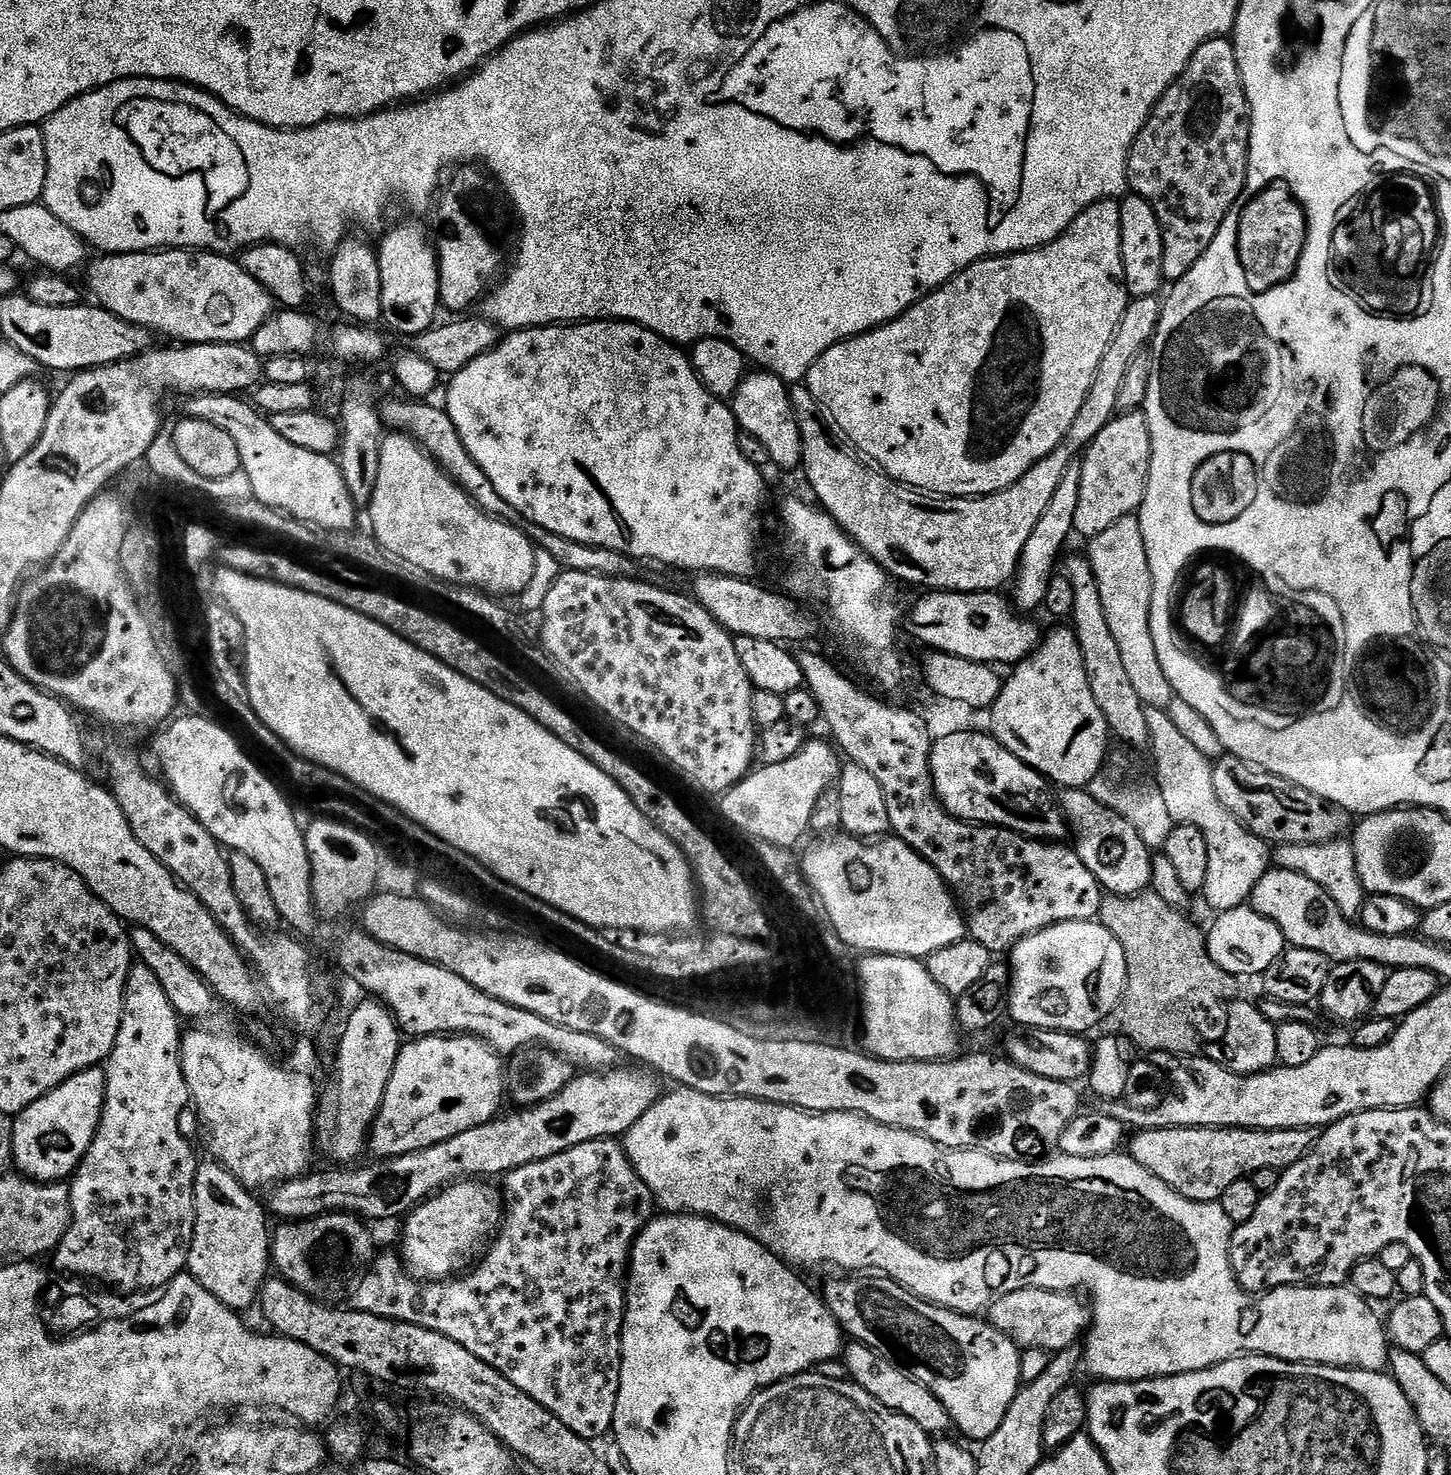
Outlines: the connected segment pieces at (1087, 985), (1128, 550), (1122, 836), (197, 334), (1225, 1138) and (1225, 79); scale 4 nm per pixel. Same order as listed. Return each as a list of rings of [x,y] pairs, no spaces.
[[[1067,920],[1061,924],[1044,928],[1041,932],[1023,936],[1023,938],[1010,949],[1010,957],[1011,956],[1006,1012],[1009,1017],[1012,1015],[1013,1018],[1020,1023],[1017,1025],[1023,1026],[1024,1028],[1049,1028],[1050,1030],[1058,1030],[1059,1032],[1088,1034],[1091,1028],[1098,1027],[1107,1016],[1109,1019],[1109,1017],[1115,1013],[1116,1009],[1120,1007],[1120,999],[1124,997],[1124,990],[1128,987],[1128,967],[1126,966],[1126,954],[1122,950],[1122,942],[1118,938],[1114,938],[1114,934],[1110,934],[1110,930],[1106,930],[1106,926],[1096,920],[1083,920],[1082,922]]]
[[[1135,515],[1118,518],[1110,530],[1091,537],[1092,544],[1086,549],[1088,561],[1092,563],[1094,574],[1098,578],[1098,594],[1102,594],[1102,610],[1106,610],[1106,622],[1110,622],[1110,634],[1118,642],[1122,662],[1130,677],[1130,683],[1138,698],[1148,708],[1163,708],[1168,717],[1182,730],[1182,735],[1202,754],[1215,762],[1225,755],[1222,738],[1214,734],[1214,726],[1190,706],[1190,702],[1174,699],[1174,693],[1154,650],[1154,638],[1150,630],[1150,606],[1152,605],[1152,575],[1150,562],[1146,558],[1146,546],[1142,538],[1142,526]]]
[[[1070,788],[1061,791],[1058,803],[1064,809],[1071,835],[1076,836],[1074,851],[1082,858],[1082,866],[1094,874],[1105,893],[1113,896],[1141,895],[1152,883],[1153,853],[1142,842],[1138,830],[1126,822],[1114,810],[1098,803],[1091,791],[1083,788]]]
[[[157,250],[155,252],[128,252],[125,254],[104,254],[99,257],[88,268],[88,288],[96,295],[95,303],[101,308],[105,308],[110,314],[122,318],[131,324],[137,324],[148,329],[153,334],[161,332],[164,336],[169,336],[172,342],[179,342],[181,345],[189,344],[244,344],[251,341],[252,335],[264,325],[264,323],[274,314],[274,301],[272,295],[264,289],[246,270],[241,268],[235,259],[225,258],[223,255],[203,250]]]
[[[1145,1128],[1135,1133],[1136,1137],[1131,1137],[1130,1155],[1134,1162],[1138,1162],[1146,1170],[1150,1170],[1150,1174],[1157,1176],[1162,1182],[1166,1182],[1166,1186],[1170,1186],[1178,1194],[1182,1194],[1186,1198],[1190,1198],[1194,1202],[1206,1202],[1211,1204],[1219,1201],[1220,1195],[1226,1190],[1228,1186],[1238,1182],[1244,1177],[1251,1177],[1252,1173],[1258,1170],[1266,1170],[1267,1168],[1279,1168],[1281,1170],[1294,1166],[1294,1162],[1298,1162],[1304,1156],[1307,1156],[1312,1145],[1315,1144],[1317,1138],[1317,1131],[1310,1128],[1291,1128],[1290,1130],[1270,1130],[1269,1132],[1259,1132],[1256,1128]]]
[[[1221,38],[1206,42],[1194,52],[1194,58],[1186,66],[1186,70],[1168,88],[1166,94],[1156,103],[1154,110],[1148,116],[1147,122],[1142,126],[1138,138],[1133,142],[1132,149],[1128,155],[1128,187],[1135,195],[1147,200],[1149,206],[1160,223],[1162,230],[1162,274],[1165,281],[1175,282],[1184,277],[1188,271],[1206,254],[1210,242],[1218,234],[1222,222],[1230,214],[1230,210],[1238,202],[1240,195],[1244,193],[1248,182],[1248,147],[1252,137],[1252,117],[1248,111],[1248,99],[1244,93],[1244,83],[1238,70],[1236,61],[1236,46],[1231,39]]]

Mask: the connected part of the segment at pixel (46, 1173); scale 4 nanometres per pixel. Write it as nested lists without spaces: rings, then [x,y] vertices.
[[[103,1067],[84,1068],[15,1113],[12,1124],[12,1156],[23,1175],[41,1182],[60,1182],[71,1177],[86,1154],[100,1125],[104,1109]]]

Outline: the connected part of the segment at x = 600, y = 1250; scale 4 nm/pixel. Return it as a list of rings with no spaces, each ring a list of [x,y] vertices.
[[[609,1138],[582,1142],[582,1146],[574,1146],[562,1154],[542,1158],[542,1162],[530,1162],[526,1166],[518,1166],[513,1172],[503,1177],[502,1195],[504,1219],[501,1220],[490,1247],[485,1251],[475,1270],[459,1278],[425,1283],[426,1286],[423,1288],[420,1284],[411,1284],[408,1281],[409,1271],[399,1255],[382,1256],[380,1254],[375,1257],[371,1265],[372,1272],[363,1273],[365,1276],[361,1278],[360,1285],[357,1286],[356,1293],[352,1296],[351,1307],[355,1311],[369,1312],[390,1320],[404,1320],[407,1324],[420,1324],[423,1328],[429,1328],[454,1338],[454,1342],[466,1346],[470,1354],[478,1354],[482,1362],[494,1366],[503,1376],[510,1378],[510,1382],[514,1382],[518,1390],[530,1394],[534,1402],[546,1406],[546,1410],[550,1410],[550,1414],[557,1416],[567,1428],[574,1430],[574,1434],[578,1434],[583,1440],[596,1442],[599,1436],[607,1437],[611,1433],[614,1422],[614,1406],[618,1402],[620,1389],[620,1331],[624,1325],[624,1310],[628,1298],[628,1266],[632,1244],[654,1215],[652,1192],[646,1186],[646,1182],[642,1182],[642,1178],[638,1176],[634,1166],[628,1160],[628,1156],[624,1153],[623,1143],[619,1139]]]

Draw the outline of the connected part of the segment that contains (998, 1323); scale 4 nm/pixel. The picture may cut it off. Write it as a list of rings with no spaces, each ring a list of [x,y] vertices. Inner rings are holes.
[[[1023,1288],[995,1297],[987,1305],[986,1316],[994,1327],[1005,1332],[1021,1349],[1045,1348],[1048,1354],[1055,1354],[1064,1348],[1073,1347],[1089,1327],[1089,1305],[1085,1301],[1083,1304],[1076,1296],[1079,1295],[1071,1291],[1051,1292],[1045,1288]]]

